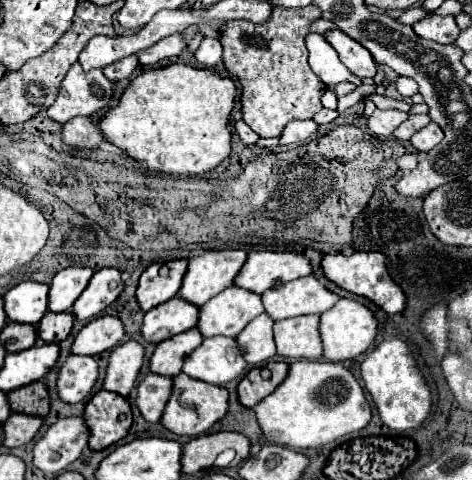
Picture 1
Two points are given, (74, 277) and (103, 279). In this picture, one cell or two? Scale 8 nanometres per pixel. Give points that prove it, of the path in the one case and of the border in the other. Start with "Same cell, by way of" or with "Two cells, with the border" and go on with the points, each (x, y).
Two cells, with the border (72, 311), (76, 300), (78, 300), (86, 286), (88, 286), (88, 282), (92, 279), (95, 271)

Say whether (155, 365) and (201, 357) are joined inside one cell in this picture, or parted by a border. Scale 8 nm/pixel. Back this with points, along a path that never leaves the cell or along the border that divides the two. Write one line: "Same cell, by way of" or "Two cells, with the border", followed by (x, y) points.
Two cells, with the border (182, 373), (182, 368), (185, 359), (194, 350), (196, 350), (196, 348), (198, 348), (200, 344), (202, 344), (205, 338)

